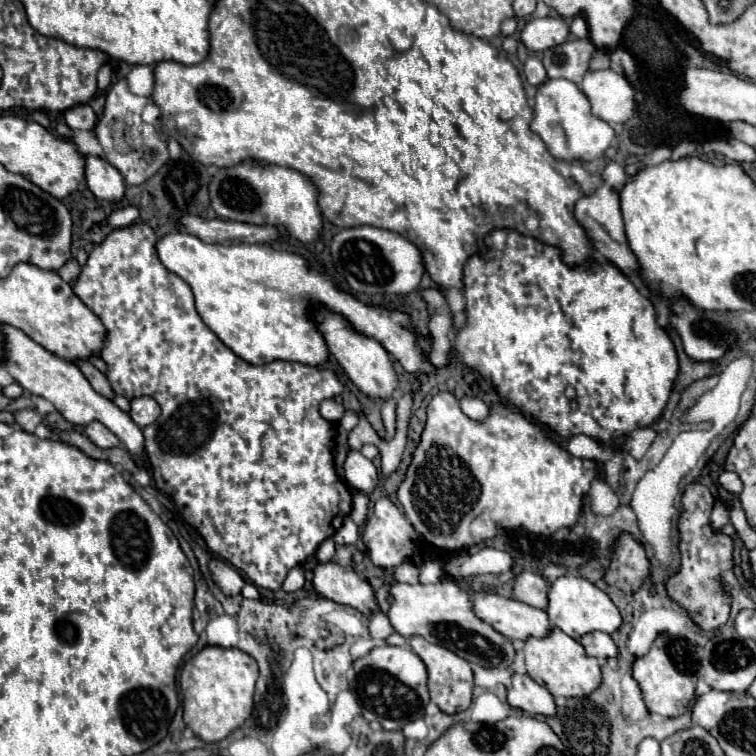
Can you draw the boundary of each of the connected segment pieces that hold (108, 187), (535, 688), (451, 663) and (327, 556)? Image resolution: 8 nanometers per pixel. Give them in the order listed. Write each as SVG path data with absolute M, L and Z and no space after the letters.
M85 156L85 182L99 200L117 202L125 194L125 182L119 170L99 156Z
M511 674L511 686L507 688L507 702L513 708L519 708L529 714L543 714L543 716L555 716L555 700L535 680L531 680L527 674Z
M411 636L409 646L423 660L423 664L427 668L427 674L429 674L427 686L429 686L431 702L437 704L439 710L445 714L457 714L457 712L467 710L471 704L471 692L473 692L473 672L471 672L469 662L459 658L455 652L451 652L443 646L423 640L421 636Z
M331 538L323 540L321 546L317 548L317 560L319 562L329 562L333 558L333 554L335 554L335 542Z

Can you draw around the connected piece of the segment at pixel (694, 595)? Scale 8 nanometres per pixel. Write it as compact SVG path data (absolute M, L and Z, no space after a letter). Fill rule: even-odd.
M689 484L683 494L683 511L678 520L679 551L681 556L681 572L669 578L667 592L669 596L683 604L689 616L703 628L715 630L729 618L729 596L721 588L721 570L733 568L733 540L725 534L715 534L709 526L713 496L701 484ZM685 528L685 530L683 530Z

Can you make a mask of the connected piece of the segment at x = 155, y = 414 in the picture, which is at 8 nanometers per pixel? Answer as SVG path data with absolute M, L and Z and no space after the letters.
M139 396L131 400L131 416L139 428L153 424L159 418L159 412L161 412L159 404L149 396Z

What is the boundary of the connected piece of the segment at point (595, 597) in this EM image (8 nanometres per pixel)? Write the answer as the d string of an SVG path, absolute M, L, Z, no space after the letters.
M559 576L551 586L549 586L549 604L547 604L547 616L549 622L557 628L561 628L565 634L569 634L571 638L579 640L583 634L587 632L615 632L621 626L621 614L617 610L617 606L611 602L611 598L607 596L607 592L603 592L601 588L597 588L593 582L581 578L581 576Z

